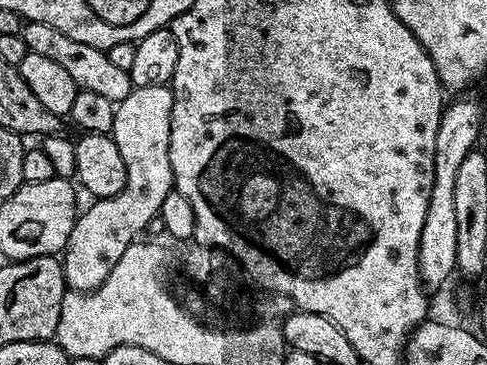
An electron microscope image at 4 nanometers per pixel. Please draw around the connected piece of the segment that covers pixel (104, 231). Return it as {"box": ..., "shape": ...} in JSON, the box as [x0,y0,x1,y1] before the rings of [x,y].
{"box":[61,85,175,290],"shape":[[[170,85],[166,86],[137,86],[132,88],[125,100],[117,103],[115,119],[110,135],[115,139],[117,152],[121,152],[121,160],[125,160],[127,183],[117,196],[100,198],[92,201],[87,211],[80,213],[73,224],[73,232],[69,232],[67,247],[61,251],[63,275],[71,290],[96,290],[117,268],[117,260],[125,256],[125,248],[140,237],[139,234],[152,221],[158,219],[161,203],[175,184],[173,168],[169,164],[169,132],[171,131],[171,113],[173,112],[173,92]]]}

